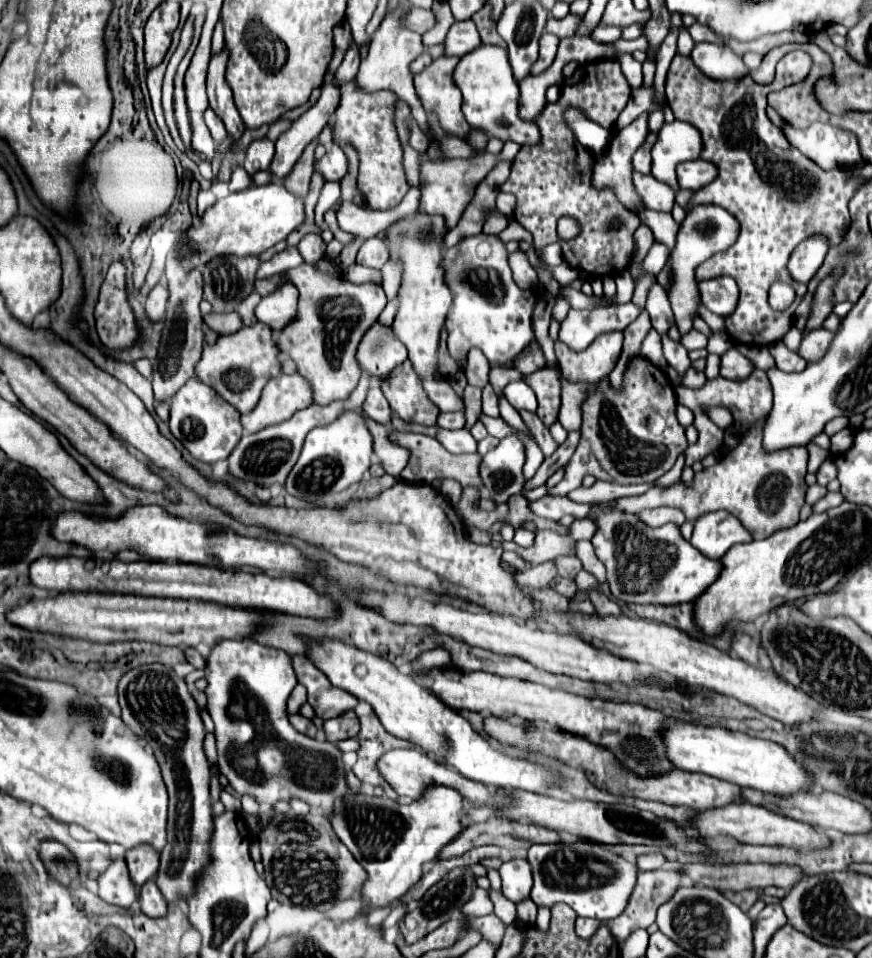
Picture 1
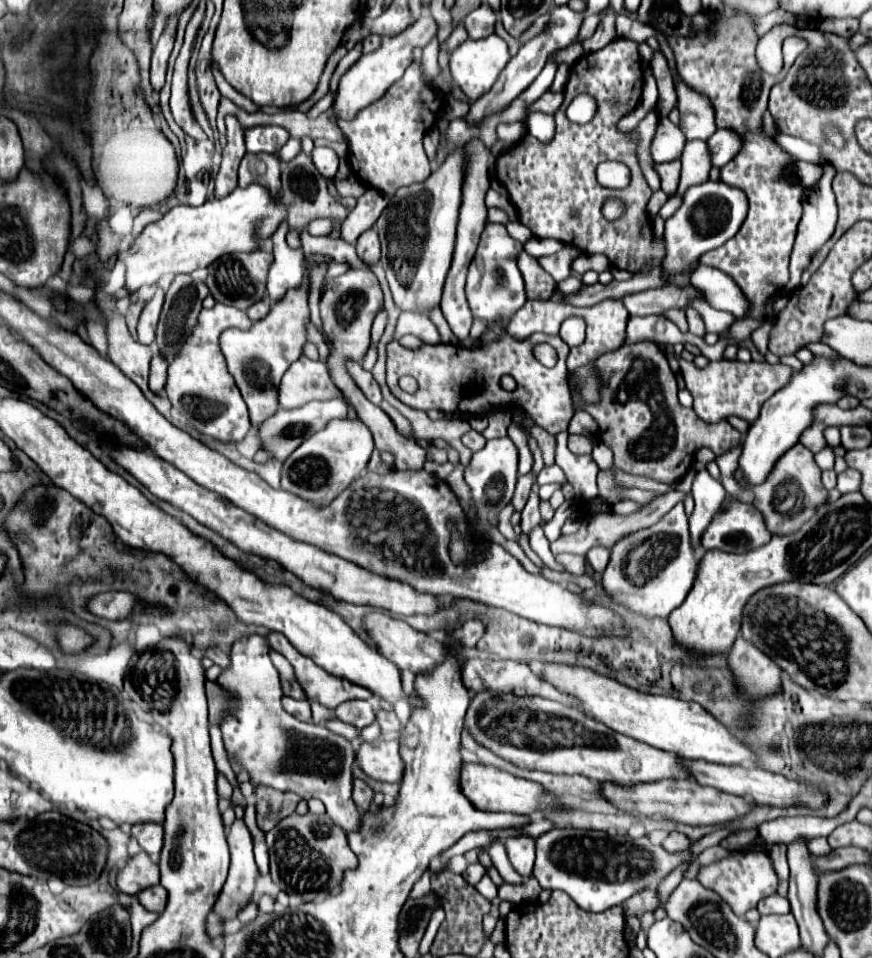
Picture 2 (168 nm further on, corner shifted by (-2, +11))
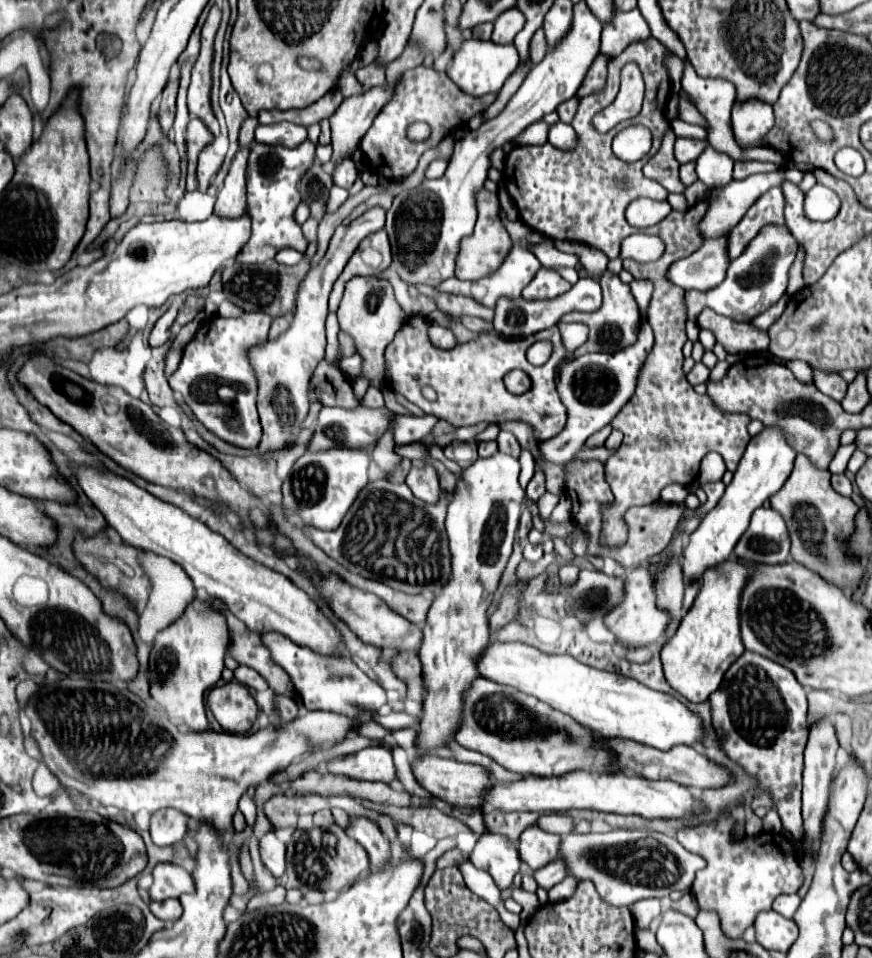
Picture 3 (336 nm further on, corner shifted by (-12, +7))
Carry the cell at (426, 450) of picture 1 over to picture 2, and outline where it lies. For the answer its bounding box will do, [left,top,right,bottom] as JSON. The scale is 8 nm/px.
[426,441,448,463]

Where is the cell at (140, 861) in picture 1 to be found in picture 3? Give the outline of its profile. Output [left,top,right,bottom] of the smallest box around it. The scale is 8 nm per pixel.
[150,809,188,847]

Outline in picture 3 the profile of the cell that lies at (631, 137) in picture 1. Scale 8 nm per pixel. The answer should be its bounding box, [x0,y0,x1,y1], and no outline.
[644,131,686,193]

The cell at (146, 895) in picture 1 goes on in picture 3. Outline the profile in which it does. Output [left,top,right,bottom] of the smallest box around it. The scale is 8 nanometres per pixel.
[150,899,182,923]

